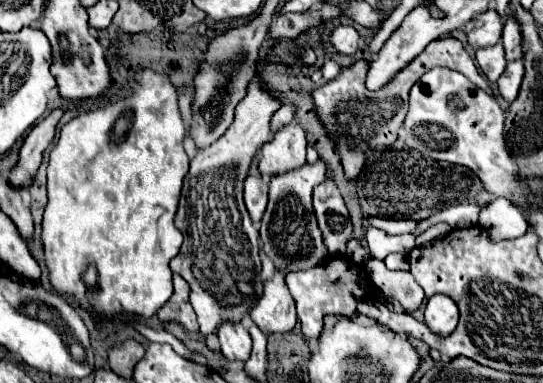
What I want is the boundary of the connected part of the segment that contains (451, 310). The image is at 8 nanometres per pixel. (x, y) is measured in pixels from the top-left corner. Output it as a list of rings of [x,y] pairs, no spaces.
[[[432,295],[426,303],[424,317],[432,333],[448,337],[458,325],[458,307],[448,295]]]

